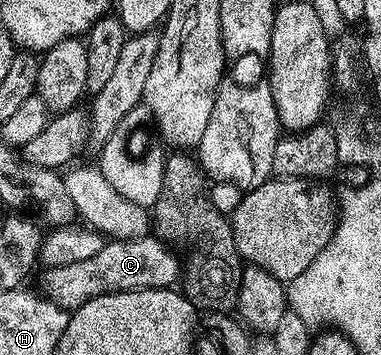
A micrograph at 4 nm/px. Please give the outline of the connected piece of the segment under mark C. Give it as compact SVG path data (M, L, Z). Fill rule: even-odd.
M159 237L118 238L105 241L101 251L86 260L50 267L43 274L43 293L71 312L86 304L86 300L94 300L94 296L119 290L167 290L175 287L182 278L182 262L177 251Z

